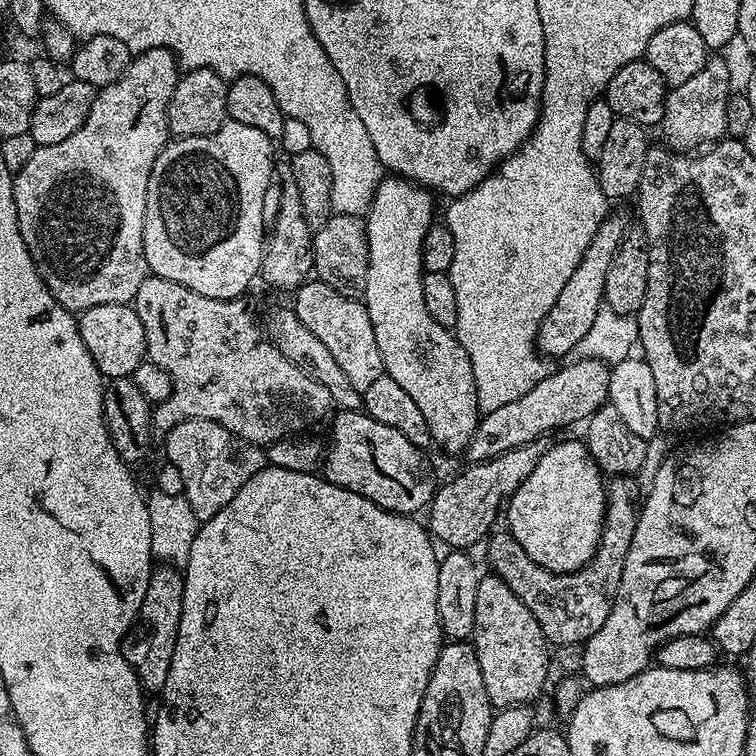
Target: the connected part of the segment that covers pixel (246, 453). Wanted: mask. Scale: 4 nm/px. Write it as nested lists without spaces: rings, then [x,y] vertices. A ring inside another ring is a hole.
[[[202,418],[178,422],[163,433],[164,452],[167,463],[178,466],[182,474],[183,496],[190,502],[197,521],[214,518],[218,510],[242,490],[242,486],[259,468],[265,467],[266,452],[261,445],[251,444],[236,436],[226,426]]]

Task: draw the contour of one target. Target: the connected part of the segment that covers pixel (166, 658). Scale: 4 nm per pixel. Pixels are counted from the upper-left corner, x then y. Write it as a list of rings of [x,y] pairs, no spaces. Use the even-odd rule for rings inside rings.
[[[165,563],[153,567],[139,615],[139,619],[148,624],[141,626],[136,636],[136,648],[123,649],[126,662],[134,670],[145,693],[160,694],[166,686],[166,674],[170,674],[170,658],[174,658],[174,642],[178,638],[178,622],[182,618],[183,593],[184,574],[179,567]]]

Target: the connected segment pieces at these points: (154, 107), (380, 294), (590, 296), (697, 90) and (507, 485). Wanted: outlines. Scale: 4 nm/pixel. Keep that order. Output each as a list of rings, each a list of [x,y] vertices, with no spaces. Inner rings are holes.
[[[155,48],[133,55],[132,65],[118,78],[118,82],[110,82],[110,86],[99,89],[90,106],[90,114],[86,114],[86,122],[70,138],[62,142],[54,142],[54,146],[37,146],[34,154],[30,154],[26,166],[22,166],[12,177],[14,186],[14,206],[18,210],[18,226],[22,230],[22,238],[30,250],[32,260],[36,264],[36,272],[44,279],[50,294],[54,294],[61,306],[73,314],[85,312],[90,306],[106,306],[107,304],[132,304],[138,294],[138,286],[150,274],[146,254],[144,253],[144,223],[146,222],[146,190],[150,186],[150,174],[154,170],[154,162],[158,162],[158,154],[170,139],[168,130],[168,107],[174,94],[174,86],[178,79],[178,61],[169,48]]]
[[[393,175],[381,179],[376,188],[376,197],[372,199],[372,205],[366,213],[369,274],[366,276],[362,303],[368,309],[370,322],[374,326],[374,339],[378,341],[378,351],[382,353],[385,373],[394,378],[394,382],[398,382],[398,386],[410,394],[418,410],[422,410],[422,418],[426,418],[426,426],[430,426],[433,445],[441,444],[448,452],[463,453],[470,438],[474,438],[474,430],[480,424],[482,413],[478,406],[474,366],[470,366],[466,350],[449,329],[430,318],[430,310],[426,310],[426,298],[422,298],[425,273],[422,246],[428,229],[434,223],[432,199],[434,196],[429,189],[422,188],[411,180],[402,180]]]
[[[615,214],[605,216],[600,223],[600,229],[594,234],[590,246],[586,246],[586,254],[582,254],[574,274],[570,274],[570,282],[562,286],[562,294],[558,294],[554,306],[550,306],[536,332],[535,347],[545,357],[564,356],[583,345],[586,334],[590,334],[590,326],[594,326],[594,318],[598,318],[601,308],[605,307],[606,270],[610,270],[610,262],[614,262],[614,254],[624,241],[629,227],[630,221],[626,217]]]
[[[716,58],[708,59],[702,70],[687,82],[669,87],[662,125],[663,143],[673,152],[687,153],[699,149],[703,140],[715,142],[721,139],[726,133],[726,102],[733,91],[732,72],[727,62]]]
[[[537,443],[527,444],[526,447],[518,447],[512,451],[504,452],[502,455],[492,457],[489,460],[473,463],[468,466],[470,468],[460,473],[458,477],[448,481],[445,485],[442,484],[433,493],[432,502],[428,507],[427,516],[429,516],[428,520],[426,519],[426,526],[432,538],[441,545],[443,545],[442,543],[446,544],[444,546],[452,550],[466,550],[478,541],[478,543],[481,543],[493,529],[494,525],[492,524],[499,508],[501,511],[505,497],[511,497],[521,482],[534,470],[540,453],[541,449]]]

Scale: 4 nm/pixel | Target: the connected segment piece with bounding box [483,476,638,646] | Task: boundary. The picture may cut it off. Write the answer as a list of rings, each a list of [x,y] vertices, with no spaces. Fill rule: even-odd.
[[[617,476],[606,484],[606,503],[604,505],[604,525],[600,535],[600,546],[594,558],[577,572],[551,572],[518,546],[518,542],[507,530],[493,531],[483,545],[488,555],[491,575],[502,578],[514,594],[538,618],[538,626],[542,626],[542,634],[549,645],[562,644],[583,645],[610,618],[610,610],[614,598],[618,594],[618,586],[622,582],[622,566],[626,566],[626,554],[630,550],[630,542],[634,538],[636,517],[638,515],[638,489],[632,476]]]

